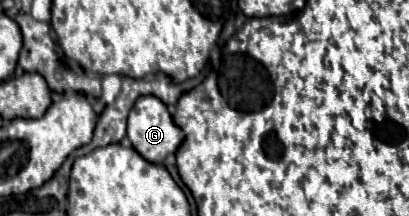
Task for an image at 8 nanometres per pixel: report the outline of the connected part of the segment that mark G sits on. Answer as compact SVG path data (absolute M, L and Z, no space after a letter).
M140 97L130 115L128 115L128 139L132 143L132 147L146 159L152 161L156 165L160 165L170 153L176 153L176 149L180 147L180 143L184 141L184 133L180 127L174 125L166 105L158 99L158 97Z

